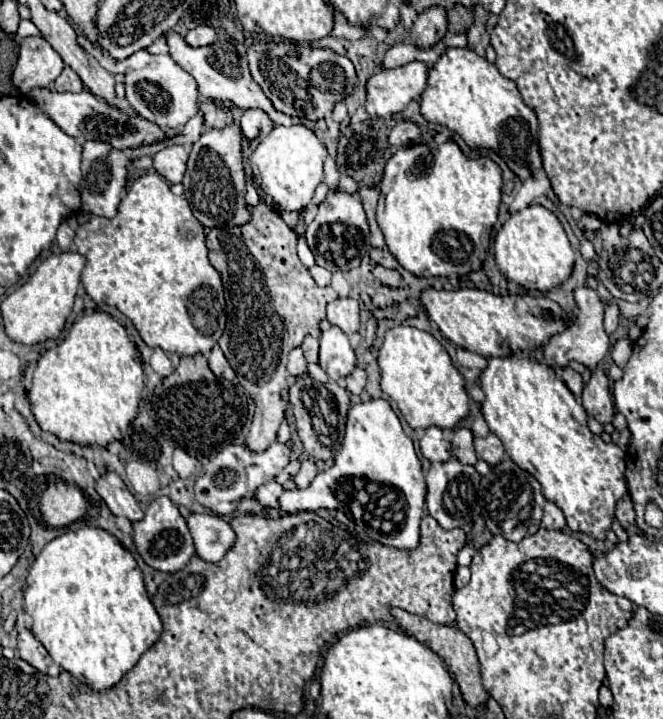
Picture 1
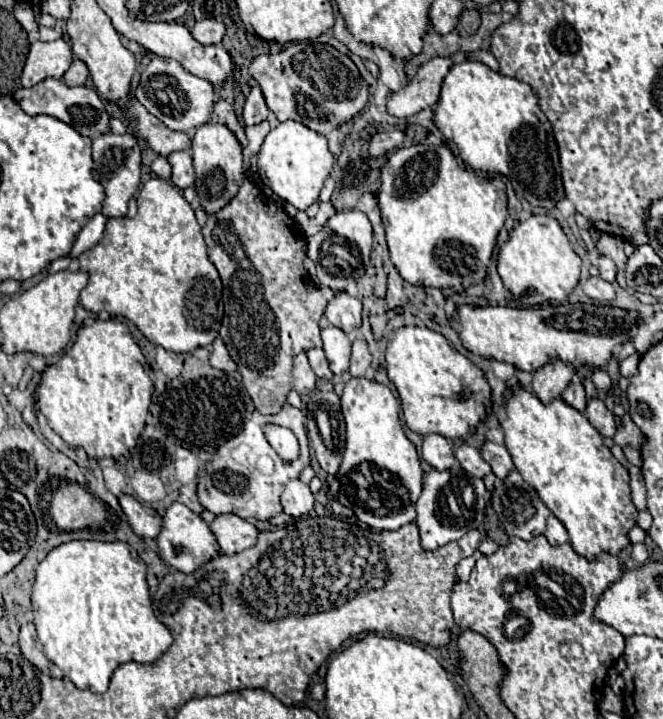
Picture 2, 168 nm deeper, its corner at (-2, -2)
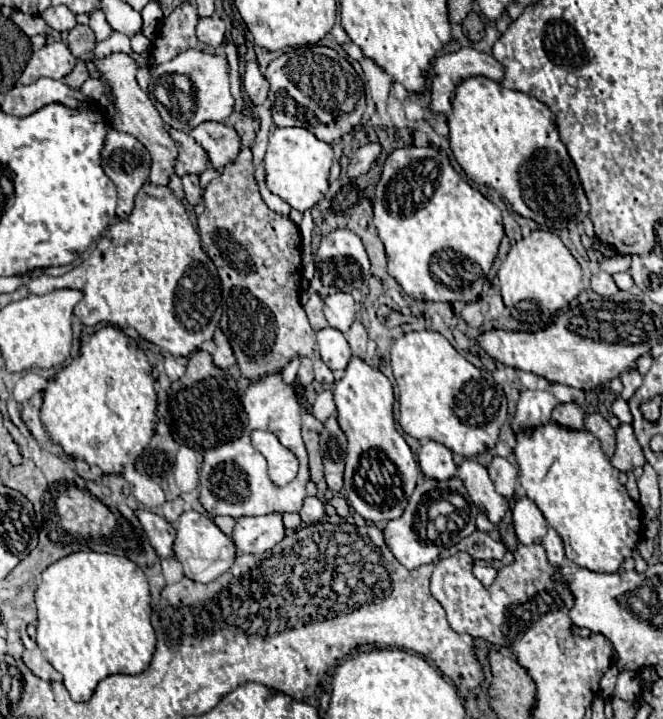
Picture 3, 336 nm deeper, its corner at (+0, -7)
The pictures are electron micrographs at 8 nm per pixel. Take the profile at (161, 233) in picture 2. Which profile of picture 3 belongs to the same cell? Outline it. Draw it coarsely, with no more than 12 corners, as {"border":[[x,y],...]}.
{"border":[[147,183],[81,265],[75,315],[187,357],[221,285],[185,205]]}

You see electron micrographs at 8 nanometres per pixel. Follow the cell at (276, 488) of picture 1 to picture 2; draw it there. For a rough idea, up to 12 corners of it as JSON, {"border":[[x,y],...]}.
{"border":[[293,480],[281,496],[285,514],[301,518],[313,510],[307,484]]}

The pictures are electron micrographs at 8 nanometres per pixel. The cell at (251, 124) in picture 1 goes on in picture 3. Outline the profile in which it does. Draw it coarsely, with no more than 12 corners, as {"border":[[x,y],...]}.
{"border":[[247,63],[243,89],[253,107],[265,103],[269,83]]}

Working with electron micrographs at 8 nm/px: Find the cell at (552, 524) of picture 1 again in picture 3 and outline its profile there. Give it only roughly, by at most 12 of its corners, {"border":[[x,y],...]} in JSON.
{"border":[[549,527],[543,547],[551,565],[567,563],[563,541]]}

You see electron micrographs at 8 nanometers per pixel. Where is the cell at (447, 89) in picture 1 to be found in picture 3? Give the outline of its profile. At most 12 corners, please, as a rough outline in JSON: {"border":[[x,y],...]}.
{"border":[[487,77],[453,91],[451,151],[549,229],[589,203],[539,99]]}

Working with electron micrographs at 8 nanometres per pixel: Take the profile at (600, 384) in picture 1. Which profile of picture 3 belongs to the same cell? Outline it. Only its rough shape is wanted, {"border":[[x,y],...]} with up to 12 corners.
{"border":[[599,413],[585,419],[585,429],[601,441],[603,453],[615,451],[615,429]]}

